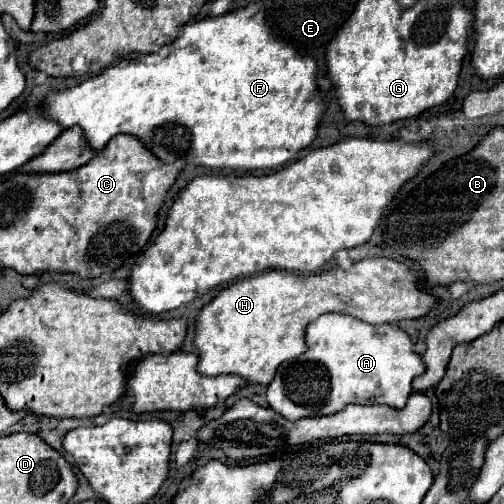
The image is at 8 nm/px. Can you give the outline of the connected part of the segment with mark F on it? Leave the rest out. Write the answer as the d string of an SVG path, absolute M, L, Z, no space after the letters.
M248 5L242 7L238 11L220 15L220 17L206 17L194 23L186 23L184 27L180 27L178 39L174 39L172 43L164 45L158 53L148 53L148 55L138 55L138 59L130 61L130 63L122 63L122 65L112 65L106 71L102 71L96 77L90 77L74 87L68 89L52 89L46 99L40 103L40 113L48 119L54 119L62 129L70 129L70 127L80 127L82 129L82 137L86 147L90 147L92 151L102 151L104 145L120 135L134 135L140 139L140 143L152 151L162 163L174 163L176 159L184 159L186 163L192 165L202 165L210 171L220 171L220 173L250 173L250 171L264 171L264 169L276 169L286 165L290 159L294 159L298 155L298 151L302 151L306 145L310 145L310 141L316 135L316 127L322 119L322 111L324 111L324 103L318 95L316 89L316 63L314 59L298 53L294 47L282 43L272 31L270 27L264 23L264 11L262 5Z

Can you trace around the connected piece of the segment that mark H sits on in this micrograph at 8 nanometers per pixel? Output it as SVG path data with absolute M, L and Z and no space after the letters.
M364 259L348 269L316 275L266 271L222 289L198 311L194 337L198 373L232 373L252 385L266 387L280 363L306 351L304 329L320 315L344 313L366 323L396 323L422 317L434 303L432 295L416 287L414 273L392 259Z

